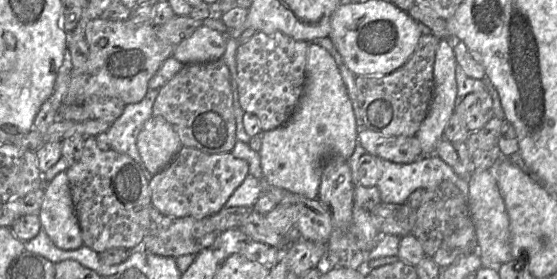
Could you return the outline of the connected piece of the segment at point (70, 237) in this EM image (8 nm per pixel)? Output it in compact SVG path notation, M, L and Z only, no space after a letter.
M66 171L48 183L38 215L42 228L58 248L75 250L83 245Z

